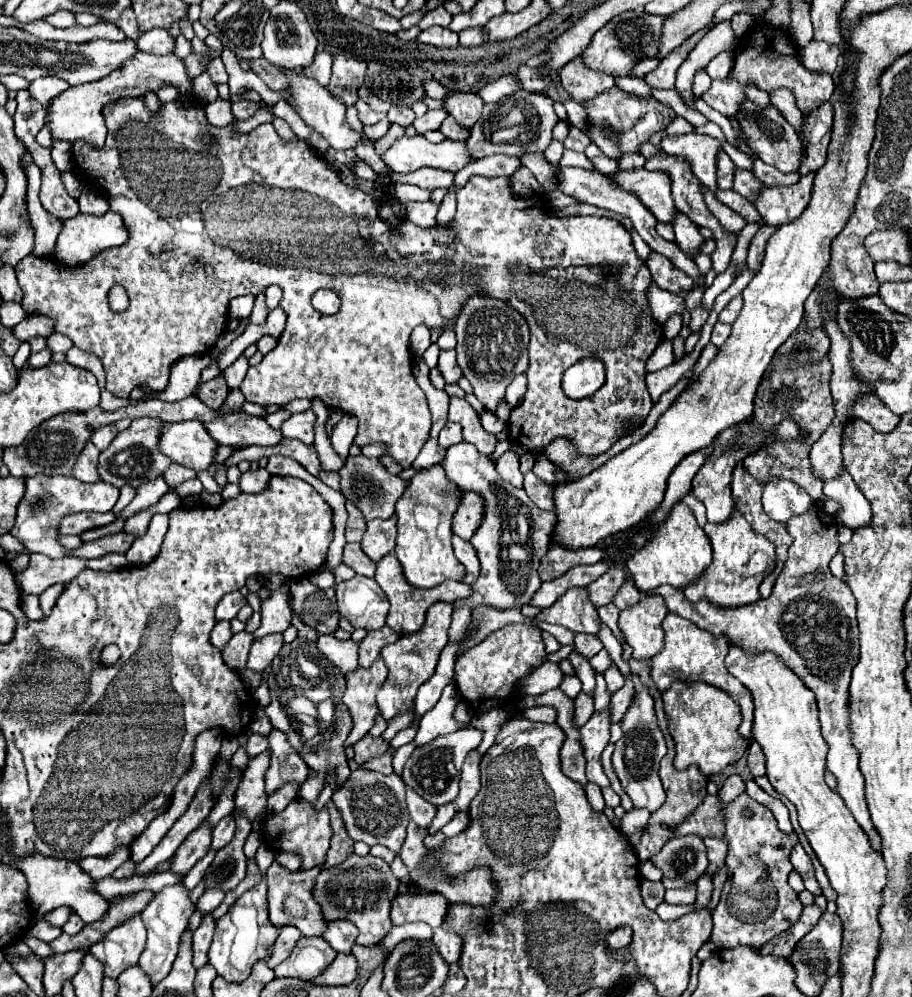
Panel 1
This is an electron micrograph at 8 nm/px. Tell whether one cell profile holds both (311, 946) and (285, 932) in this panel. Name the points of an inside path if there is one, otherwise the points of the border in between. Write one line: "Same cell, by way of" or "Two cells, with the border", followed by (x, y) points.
Two cells, with the border (274, 970), (284, 959), (290, 956), (292, 949), (296, 946), (298, 939), (301, 939), (301, 936)

